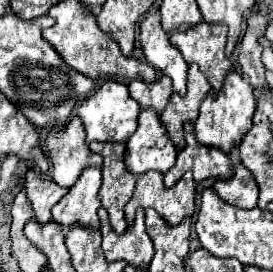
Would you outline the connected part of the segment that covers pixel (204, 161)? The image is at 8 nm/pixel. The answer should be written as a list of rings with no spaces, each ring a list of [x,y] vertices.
[[[185,123],[183,129],[185,129],[185,147],[177,153],[177,159],[171,171],[165,173],[165,187],[173,187],[181,179],[181,175],[189,169],[193,171],[195,181],[203,181],[209,177],[227,179],[231,175],[227,155],[217,147],[201,145],[195,139],[193,123]]]

